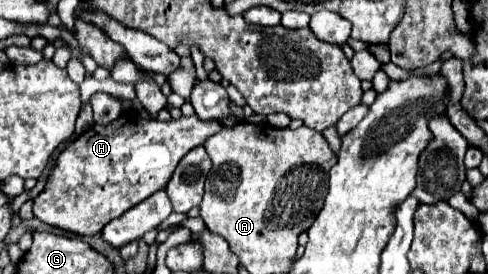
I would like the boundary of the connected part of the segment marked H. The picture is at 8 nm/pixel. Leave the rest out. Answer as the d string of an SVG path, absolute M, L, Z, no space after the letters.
M134 111L122 113L110 125L92 125L58 155L56 167L52 169L44 191L34 199L34 215L48 225L72 231L76 235L96 235L108 221L124 215L128 209L132 209L152 193L164 189L186 151L202 145L210 135L218 133L220 129L224 129L224 125L218 119L202 121L192 115L170 119L164 123L158 119L150 121Z

